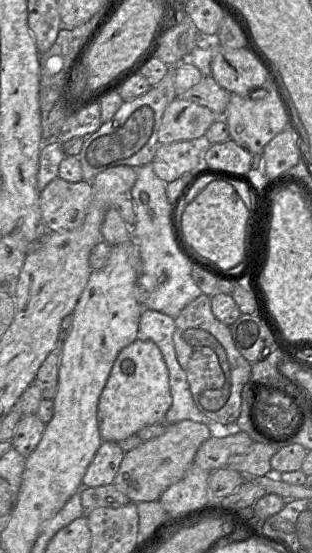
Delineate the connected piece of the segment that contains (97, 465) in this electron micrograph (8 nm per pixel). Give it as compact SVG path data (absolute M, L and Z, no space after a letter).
M103 441L82 479L83 487L113 484L125 452L118 442Z

